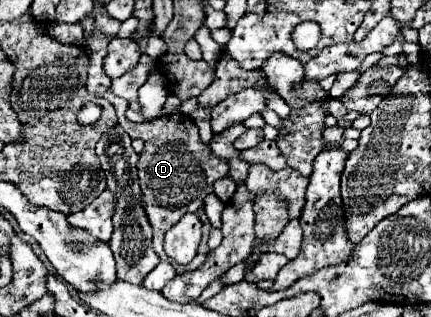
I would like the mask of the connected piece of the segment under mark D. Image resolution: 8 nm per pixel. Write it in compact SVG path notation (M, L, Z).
M92 16L82 18L80 24L84 28L86 54L88 54L88 60L90 60L88 84L86 84L88 92L112 102L114 108L116 108L116 114L118 114L118 124L130 134L130 138L140 138L144 142L144 150L140 152L140 158L138 158L138 164L136 164L138 178L140 178L140 190L142 190L142 206L144 206L146 218L148 218L152 232L154 232L154 250L158 252L158 256L162 260L168 260L168 256L164 254L164 248L162 248L164 234L186 212L196 214L204 224L204 232L206 234L210 232L212 226L210 226L208 218L204 216L204 198L212 192L212 184L216 180L228 176L228 164L208 150L208 146L198 138L196 124L186 114L180 114L180 112L166 114L162 118L156 118L152 122L142 122L142 124L130 122L124 116L124 112L128 110L128 102L110 92L112 80L102 70L102 60L106 56L106 48L108 48L110 38L106 34L94 30L94 18Z

